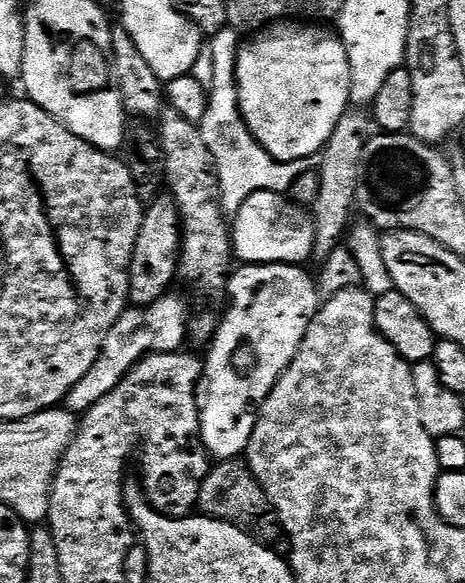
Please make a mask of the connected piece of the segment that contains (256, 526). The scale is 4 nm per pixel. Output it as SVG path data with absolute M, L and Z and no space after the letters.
M233 459L213 464L201 483L197 506L203 516L236 525L261 542L272 543L276 536L281 536L280 518L276 516L276 509L248 468L247 460Z

